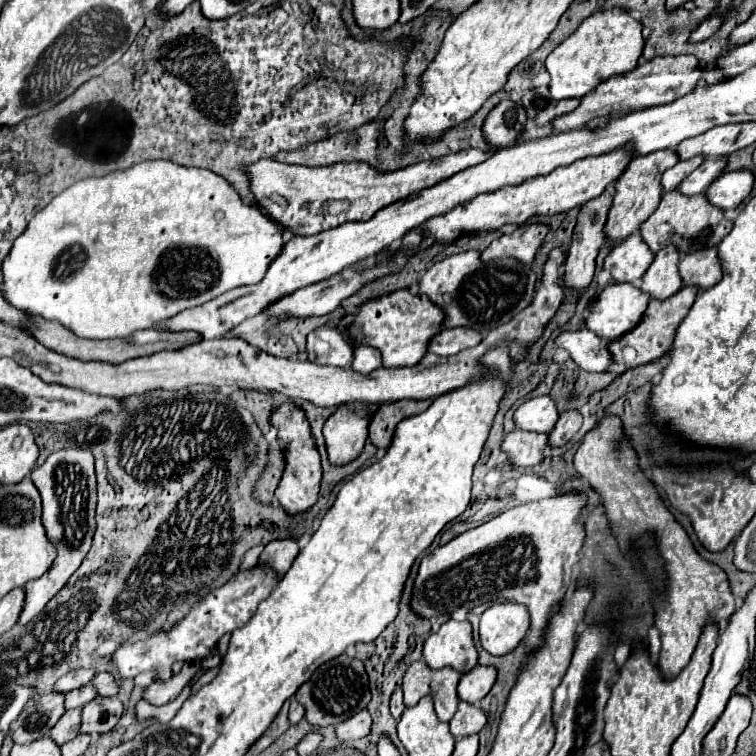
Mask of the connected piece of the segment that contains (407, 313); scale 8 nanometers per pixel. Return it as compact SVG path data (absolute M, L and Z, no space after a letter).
M396 290L388 296L362 304L354 316L354 324L348 334L354 342L368 344L382 352L382 366L416 366L426 354L430 338L442 332L444 310L424 298L424 294L412 294L410 290Z

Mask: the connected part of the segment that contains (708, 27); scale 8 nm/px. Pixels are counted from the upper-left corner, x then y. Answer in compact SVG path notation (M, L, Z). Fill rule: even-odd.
M712 16L712 18L708 18L706 22L702 22L702 24L698 26L698 30L692 32L692 38L690 38L690 40L692 40L692 42L700 42L700 40L712 36L712 34L720 28L720 24L722 24L722 18L720 18L720 16Z

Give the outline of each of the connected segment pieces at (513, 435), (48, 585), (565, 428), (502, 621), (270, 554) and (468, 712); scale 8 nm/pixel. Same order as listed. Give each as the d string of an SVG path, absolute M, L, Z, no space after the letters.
M512 430L506 434L502 442L502 450L510 454L510 462L514 466L536 466L544 460L544 452L548 448L548 434Z
M68 448L52 452L42 466L36 466L30 472L34 486L42 496L42 524L50 536L50 540L58 548L58 556L52 562L50 570L40 578L28 582L26 588L26 606L20 614L18 624L28 624L36 614L42 612L46 602L58 594L58 590L66 584L66 580L76 572L82 564L84 556L90 550L92 536L96 530L96 472L94 472L94 456L88 448Z
M568 410L562 412L558 418L556 428L550 432L550 446L564 446L574 438L574 434L582 426L582 414L580 410Z
M494 604L480 618L480 644L492 656L512 652L528 630L528 610L520 604Z
M290 538L288 540L274 540L262 550L256 566L272 570L276 576L284 576L296 556L298 556L298 542L296 540L290 540Z
M460 702L454 718L450 720L450 732L458 740L458 738L464 738L470 734L478 734L484 728L484 724L486 724L484 710L476 708L468 702Z

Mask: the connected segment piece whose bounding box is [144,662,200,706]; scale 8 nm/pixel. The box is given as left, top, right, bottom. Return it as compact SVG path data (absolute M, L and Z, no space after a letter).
M186 662L182 666L182 670L178 674L174 674L170 680L162 680L162 682L152 682L146 692L144 692L144 700L154 704L154 706L162 706L170 700L174 700L182 688L188 684L188 680L200 670L200 662Z

